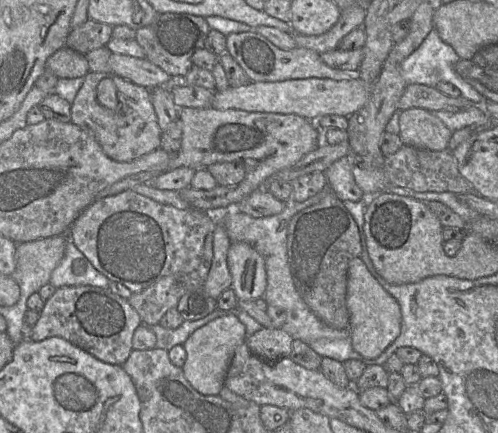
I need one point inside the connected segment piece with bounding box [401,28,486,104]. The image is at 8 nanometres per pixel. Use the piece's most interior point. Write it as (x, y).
(434, 61)

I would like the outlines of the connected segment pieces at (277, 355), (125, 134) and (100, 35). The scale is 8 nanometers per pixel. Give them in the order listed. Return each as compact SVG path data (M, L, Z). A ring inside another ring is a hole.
M264 327L246 338L251 353L269 362L289 357L294 339L282 328Z
M88 72L71 104L70 122L90 130L103 153L115 162L129 162L160 148L161 129L151 102L150 90L136 85L113 73ZM109 78L116 87L118 106L111 110L101 106L96 99L99 82Z
M88 19L70 30L65 46L85 55L92 50L105 47L112 38L111 34L112 26Z

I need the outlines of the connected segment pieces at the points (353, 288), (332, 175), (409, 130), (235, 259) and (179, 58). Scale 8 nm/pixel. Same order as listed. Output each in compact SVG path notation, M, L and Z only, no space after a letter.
M360 257L353 258L348 266L346 304L353 349L364 358L377 358L399 336L401 310L395 298L374 278Z
M351 153L331 164L324 174L328 187L342 201L361 201L366 198L357 185L351 170Z
M423 108L399 111L399 125L403 144L419 149L447 150L453 134L431 111Z
M233 242L227 255L231 275L231 289L238 300L249 301L262 298L267 275L264 258L248 243Z
M161 13L147 26L136 30L135 40L143 48L145 58L171 77L184 77L191 67L195 51L204 48L210 28L201 16L180 13Z

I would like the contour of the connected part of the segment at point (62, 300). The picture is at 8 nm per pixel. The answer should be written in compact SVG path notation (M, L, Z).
M61 287L45 301L38 322L32 327L31 340L40 342L60 337L102 362L122 366L133 350L133 334L141 324L138 313L129 302L111 293L108 287Z

